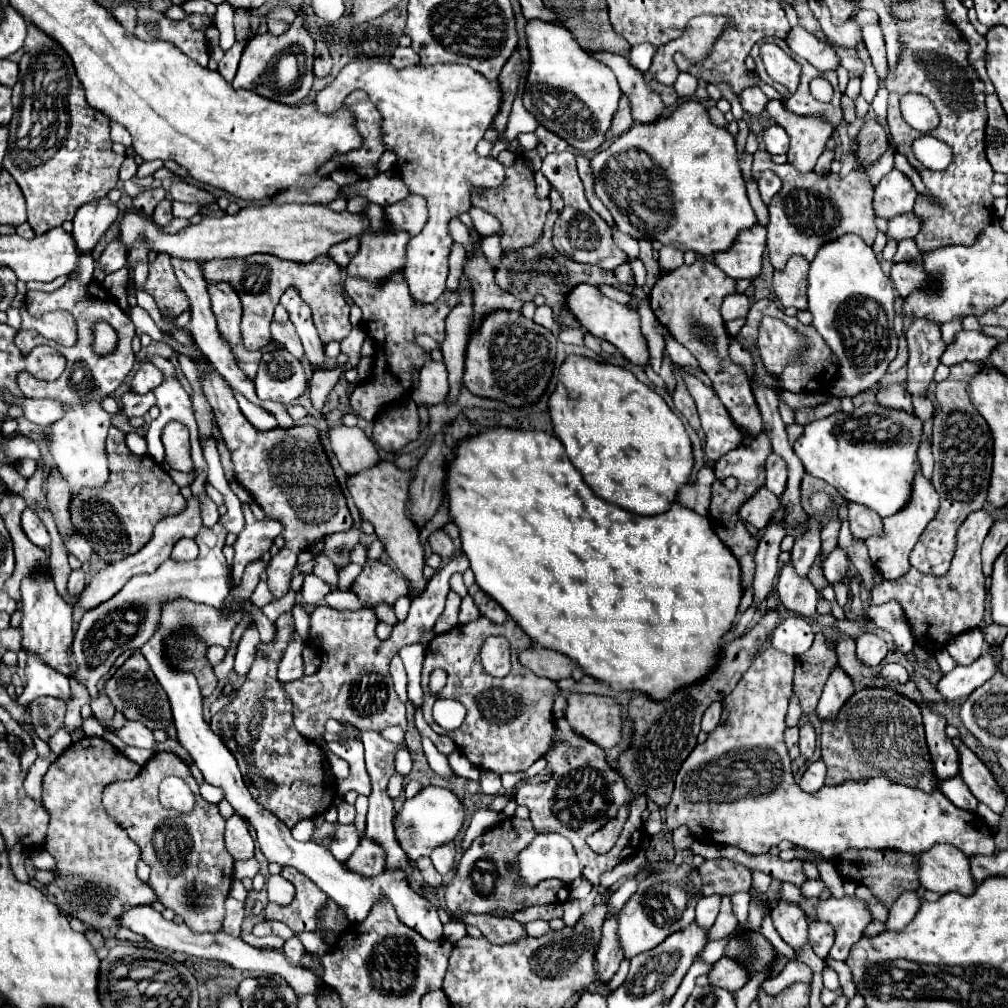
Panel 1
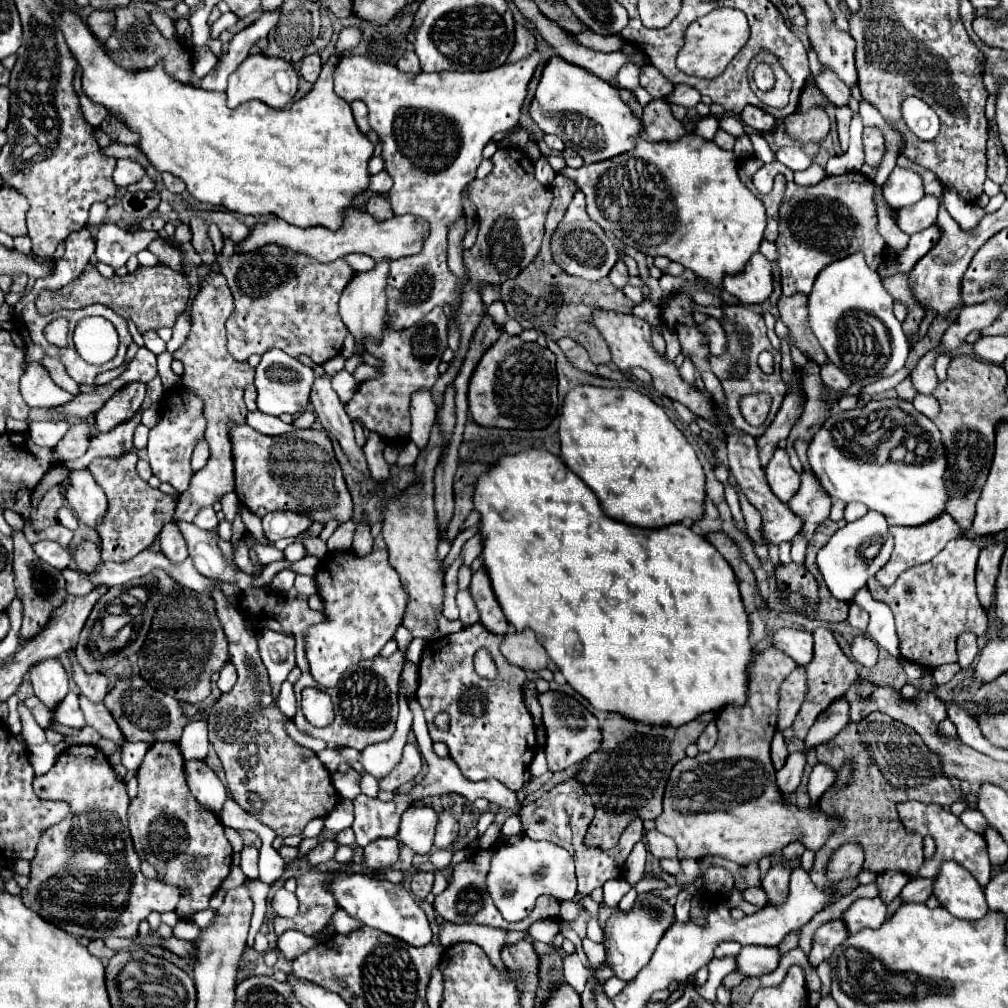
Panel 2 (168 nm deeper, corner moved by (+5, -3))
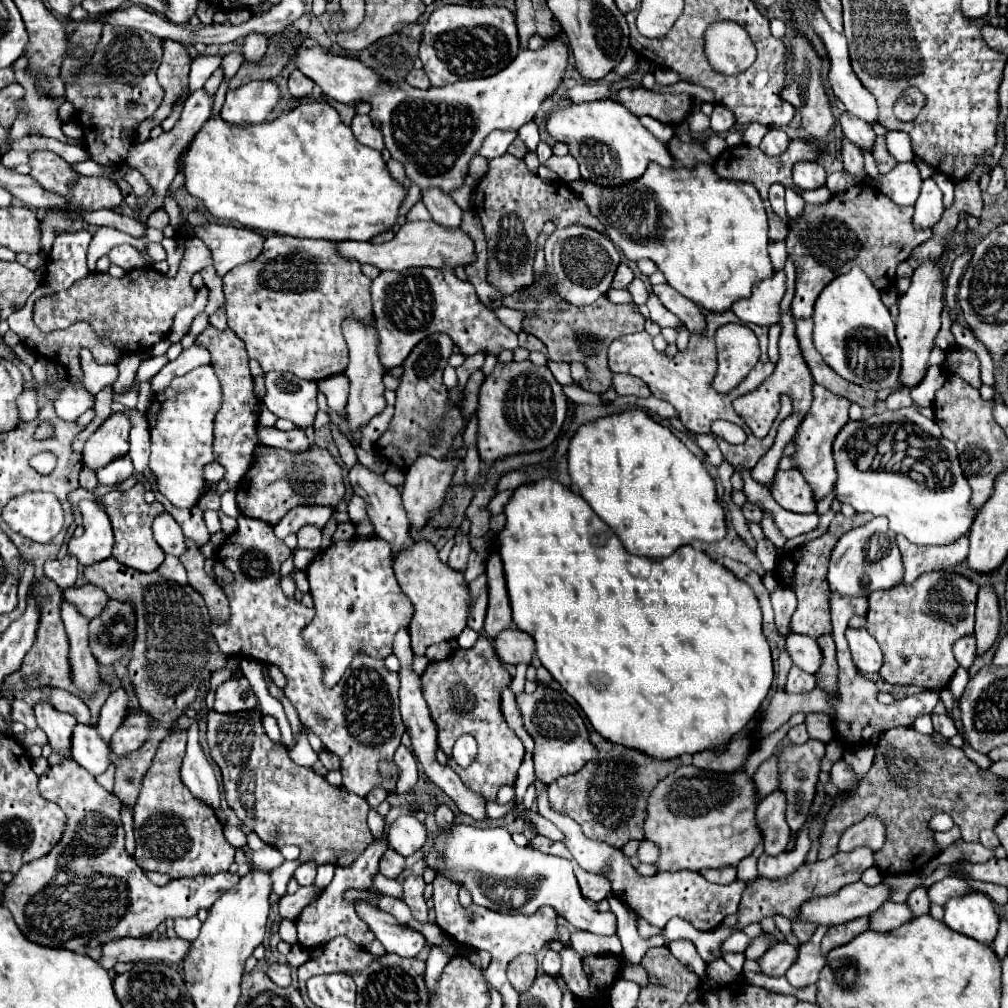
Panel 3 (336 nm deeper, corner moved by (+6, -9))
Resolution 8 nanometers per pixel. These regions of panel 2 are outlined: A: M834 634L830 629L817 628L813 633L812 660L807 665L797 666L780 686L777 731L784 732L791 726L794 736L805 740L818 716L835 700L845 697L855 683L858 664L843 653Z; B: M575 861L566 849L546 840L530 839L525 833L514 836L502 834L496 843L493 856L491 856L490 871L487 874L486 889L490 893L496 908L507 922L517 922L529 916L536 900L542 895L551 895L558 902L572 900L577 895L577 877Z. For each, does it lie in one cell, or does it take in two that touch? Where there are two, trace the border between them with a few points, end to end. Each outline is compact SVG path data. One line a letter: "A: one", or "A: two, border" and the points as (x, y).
A: two, border (803, 666), (802, 669), (806, 678), (806, 691), (791, 725)
B: one

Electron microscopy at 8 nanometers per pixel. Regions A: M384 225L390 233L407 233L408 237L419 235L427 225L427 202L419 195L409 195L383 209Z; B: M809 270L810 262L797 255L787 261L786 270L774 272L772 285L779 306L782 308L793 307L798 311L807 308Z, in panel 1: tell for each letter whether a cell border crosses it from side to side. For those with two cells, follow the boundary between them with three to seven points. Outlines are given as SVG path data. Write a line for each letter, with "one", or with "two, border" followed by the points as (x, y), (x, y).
A: one
B: one

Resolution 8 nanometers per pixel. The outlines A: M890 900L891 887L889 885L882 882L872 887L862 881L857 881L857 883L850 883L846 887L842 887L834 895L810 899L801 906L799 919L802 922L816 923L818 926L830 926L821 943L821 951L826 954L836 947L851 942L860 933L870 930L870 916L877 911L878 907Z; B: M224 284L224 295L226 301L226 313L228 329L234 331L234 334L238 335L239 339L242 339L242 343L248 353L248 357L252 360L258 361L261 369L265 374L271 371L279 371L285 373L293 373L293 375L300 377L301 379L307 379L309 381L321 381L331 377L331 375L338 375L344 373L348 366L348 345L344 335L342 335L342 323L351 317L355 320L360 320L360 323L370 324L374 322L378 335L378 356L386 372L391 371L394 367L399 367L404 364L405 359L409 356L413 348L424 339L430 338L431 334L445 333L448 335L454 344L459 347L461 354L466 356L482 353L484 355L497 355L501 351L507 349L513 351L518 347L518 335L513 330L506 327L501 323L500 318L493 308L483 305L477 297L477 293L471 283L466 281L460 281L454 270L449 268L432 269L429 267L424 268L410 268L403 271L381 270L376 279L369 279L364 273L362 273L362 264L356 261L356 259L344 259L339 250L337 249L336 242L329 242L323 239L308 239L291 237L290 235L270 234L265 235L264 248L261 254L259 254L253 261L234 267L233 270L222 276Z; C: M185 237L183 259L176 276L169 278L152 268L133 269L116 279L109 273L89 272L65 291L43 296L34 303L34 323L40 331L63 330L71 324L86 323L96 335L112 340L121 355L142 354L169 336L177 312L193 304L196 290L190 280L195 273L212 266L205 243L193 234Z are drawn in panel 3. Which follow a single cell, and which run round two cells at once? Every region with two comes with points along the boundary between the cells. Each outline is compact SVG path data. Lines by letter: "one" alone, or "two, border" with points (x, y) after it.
A: two, border (869, 916), (859, 916), (830, 926)
B: two, border (372, 280), (369, 289), (374, 321)
C: one

